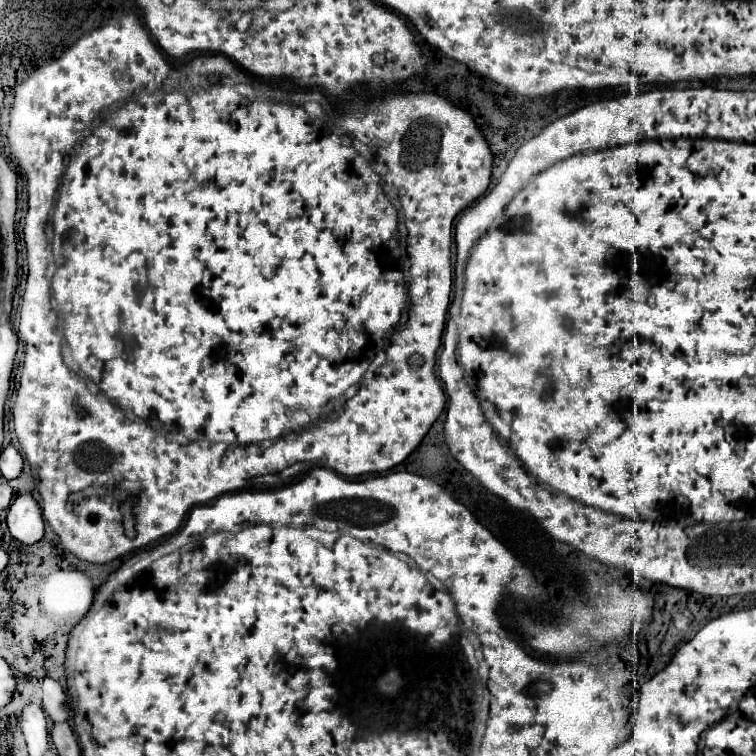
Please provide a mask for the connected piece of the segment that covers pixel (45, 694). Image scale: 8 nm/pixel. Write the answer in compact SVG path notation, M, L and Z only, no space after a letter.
M50 677L42 681L42 709L54 723L68 721L70 717L70 707L62 685Z

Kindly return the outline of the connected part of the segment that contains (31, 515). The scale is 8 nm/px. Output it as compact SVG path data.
M20 495L8 509L8 529L14 539L24 545L38 543L44 537L44 519L32 495Z

